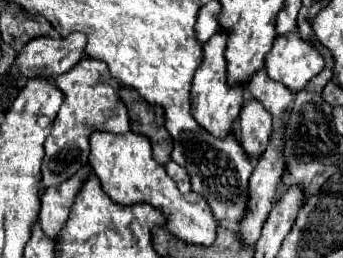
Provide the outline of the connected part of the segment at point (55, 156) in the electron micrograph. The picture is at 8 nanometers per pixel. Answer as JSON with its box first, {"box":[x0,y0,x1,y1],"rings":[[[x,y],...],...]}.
{"box":[41,58,129,192],"rings":[[[95,58],[79,60],[69,72],[55,80],[57,88],[63,92],[61,110],[53,122],[53,132],[45,140],[45,156],[41,164],[41,192],[49,186],[59,186],[69,180],[79,168],[87,164],[89,146],[87,140],[93,132],[129,132],[129,114],[119,98],[119,82],[109,74],[107,64]]]}

